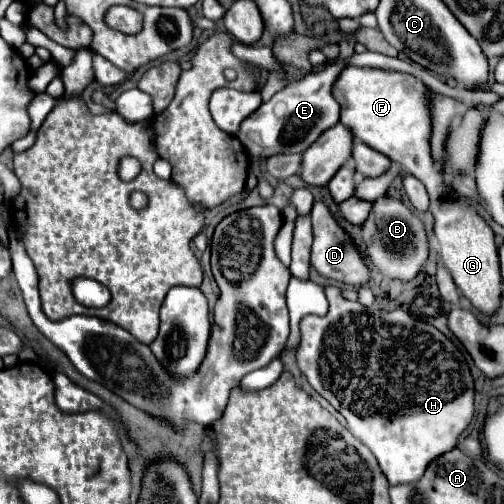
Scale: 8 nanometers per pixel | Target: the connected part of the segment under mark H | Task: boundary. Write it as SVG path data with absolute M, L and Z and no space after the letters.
M325 286L325 292L329 314L323 318L305 316L301 320L297 366L315 392L345 416L349 432L375 454L389 484L413 484L433 458L457 446L459 436L473 420L475 386L469 362L453 340L405 310L369 310L359 302L343 298L339 286Z

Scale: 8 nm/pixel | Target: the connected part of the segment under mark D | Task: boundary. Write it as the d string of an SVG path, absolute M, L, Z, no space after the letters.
M315 202L311 210L311 220L313 220L313 248L311 248L311 266L325 278L349 284L349 286L365 286L371 280L371 272L357 250L355 242L347 236L347 232L339 226L337 218L329 212L325 202Z

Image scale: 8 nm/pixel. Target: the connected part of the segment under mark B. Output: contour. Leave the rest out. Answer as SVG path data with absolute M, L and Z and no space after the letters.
M389 196L373 202L373 212L363 224L361 250L365 252L367 260L375 270L379 270L387 278L399 278L399 280L415 278L429 256L427 234L421 220L407 206Z

